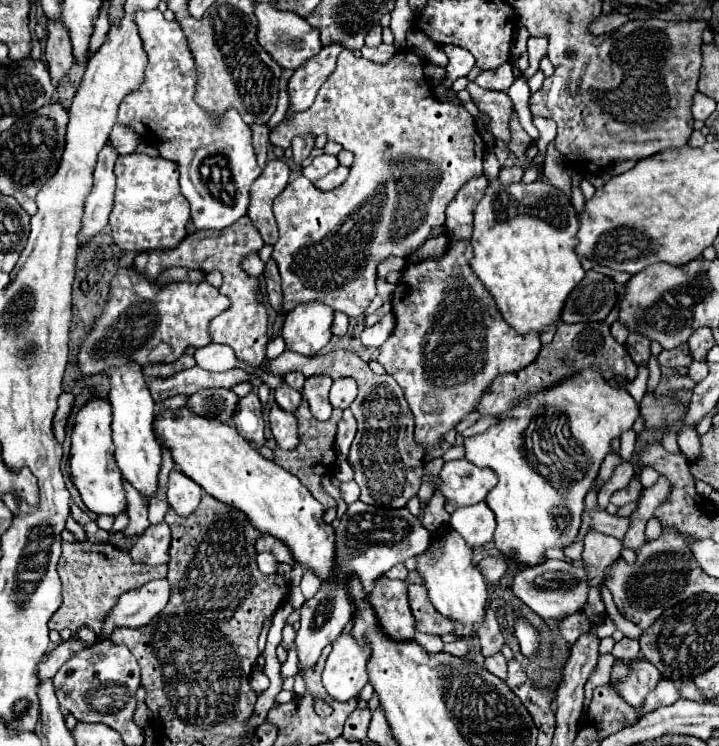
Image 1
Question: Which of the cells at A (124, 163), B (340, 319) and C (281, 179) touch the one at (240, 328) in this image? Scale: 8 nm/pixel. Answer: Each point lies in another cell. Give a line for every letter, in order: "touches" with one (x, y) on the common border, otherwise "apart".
A: touches (163, 249)
B: apart
C: touches (256, 228)

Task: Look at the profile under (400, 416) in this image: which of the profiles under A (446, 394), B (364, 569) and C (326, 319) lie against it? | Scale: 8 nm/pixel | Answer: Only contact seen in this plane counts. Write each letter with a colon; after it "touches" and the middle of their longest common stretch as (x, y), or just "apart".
A: touches (411, 411)
B: touches (380, 506)
C: touches (300, 353)

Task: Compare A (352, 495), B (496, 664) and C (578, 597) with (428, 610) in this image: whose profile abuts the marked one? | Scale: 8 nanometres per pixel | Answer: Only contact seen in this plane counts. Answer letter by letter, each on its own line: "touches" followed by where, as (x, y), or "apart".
A: apart
B: apart
C: apart

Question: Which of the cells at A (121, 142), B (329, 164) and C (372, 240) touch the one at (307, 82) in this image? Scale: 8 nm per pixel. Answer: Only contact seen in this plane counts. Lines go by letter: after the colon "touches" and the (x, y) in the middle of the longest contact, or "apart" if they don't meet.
A: apart
B: apart
C: touches (320, 86)

